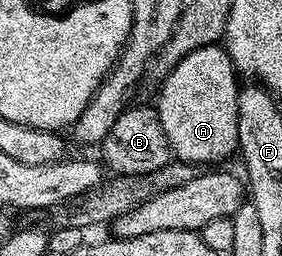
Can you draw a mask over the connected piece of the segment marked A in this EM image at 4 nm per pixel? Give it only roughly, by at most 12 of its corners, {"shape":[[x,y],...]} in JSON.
{"shape":[[223,44],[163,78],[154,107],[173,154],[237,152],[238,74]]}

